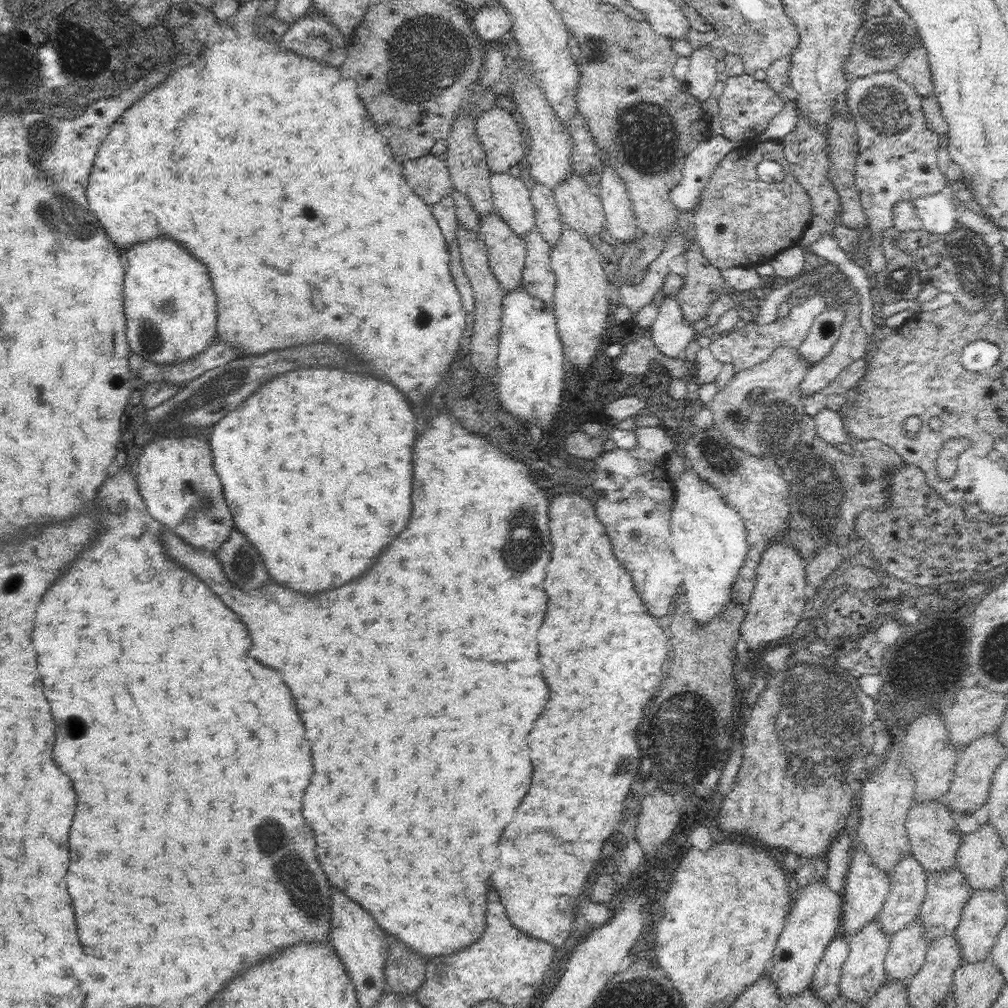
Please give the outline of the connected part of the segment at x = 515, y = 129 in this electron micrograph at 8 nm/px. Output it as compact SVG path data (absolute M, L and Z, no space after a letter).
M504 102L483 112L475 120L475 129L491 172L508 172L515 164L524 163L522 133Z

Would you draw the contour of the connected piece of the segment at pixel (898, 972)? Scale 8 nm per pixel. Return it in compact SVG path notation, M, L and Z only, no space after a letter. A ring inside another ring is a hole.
M917 916L890 939L884 964L887 980L908 983L920 973L927 955L927 944L920 917Z

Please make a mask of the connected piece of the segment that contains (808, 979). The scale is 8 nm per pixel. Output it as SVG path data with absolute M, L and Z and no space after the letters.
M816 880L814 884L803 886L799 891L800 895L791 907L783 931L778 937L768 970L783 1004L788 1003L796 994L810 989L826 947L839 934L842 926L842 893L834 892L826 880Z

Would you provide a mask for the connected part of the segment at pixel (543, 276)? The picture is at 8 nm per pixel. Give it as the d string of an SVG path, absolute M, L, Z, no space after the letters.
M535 227L525 238L526 258L522 285L526 292L554 307L556 277L550 264L551 246Z

